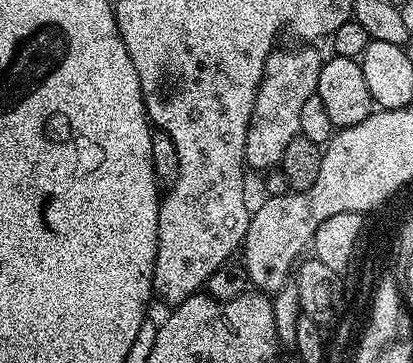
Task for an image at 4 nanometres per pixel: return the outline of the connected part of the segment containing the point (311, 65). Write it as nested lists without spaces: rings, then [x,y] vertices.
[[[313,47],[281,48],[274,48],[269,54],[255,95],[255,107],[247,127],[245,144],[245,164],[250,170],[269,171],[280,166],[287,143],[291,143],[291,139],[301,132],[299,111],[303,111],[303,103],[307,103],[307,99],[311,99],[317,91],[323,57]]]

